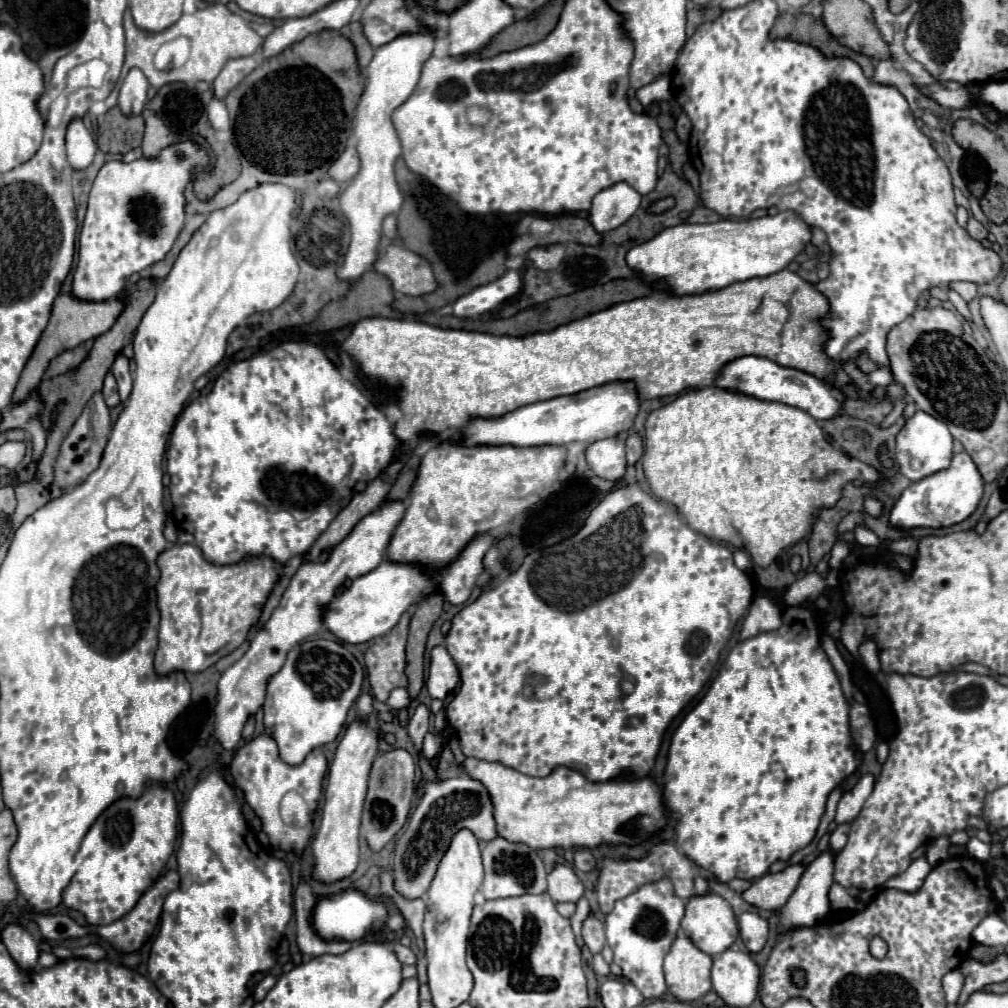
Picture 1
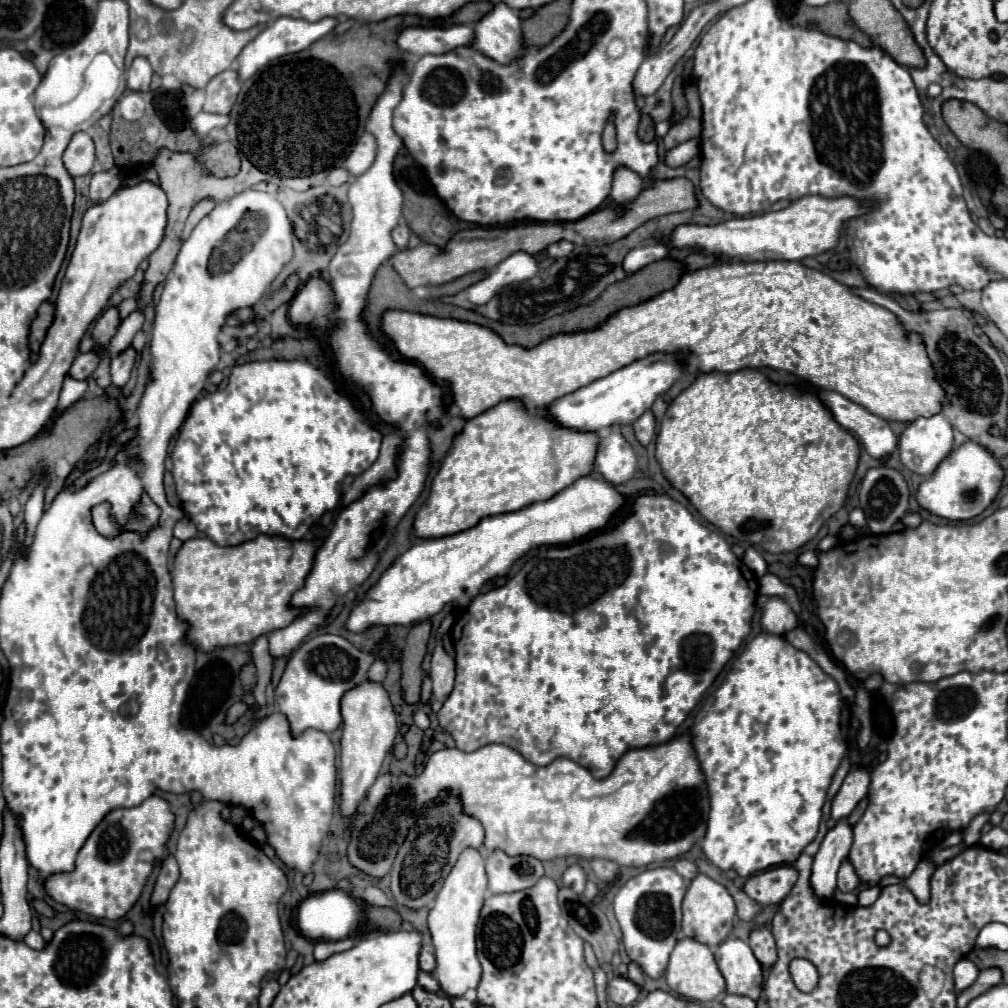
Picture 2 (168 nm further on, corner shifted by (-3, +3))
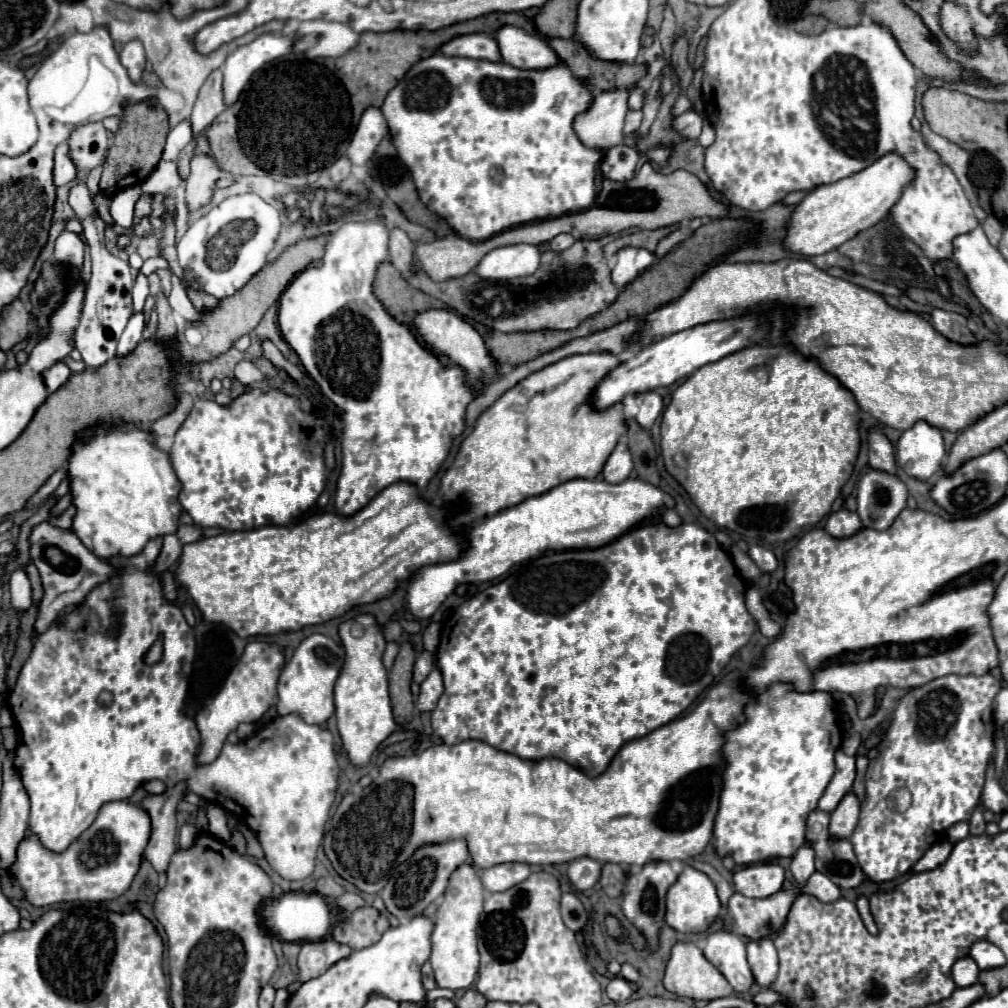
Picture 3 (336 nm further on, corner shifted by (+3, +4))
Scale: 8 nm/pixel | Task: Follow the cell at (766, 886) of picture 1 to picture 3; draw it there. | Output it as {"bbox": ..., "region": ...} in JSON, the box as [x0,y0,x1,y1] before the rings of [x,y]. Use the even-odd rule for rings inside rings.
{"bbox":[734,864,784,898],"region":[[[752,864],[734,874],[734,888],[750,898],[768,898],[782,890],[784,870],[782,866],[768,864]]]}

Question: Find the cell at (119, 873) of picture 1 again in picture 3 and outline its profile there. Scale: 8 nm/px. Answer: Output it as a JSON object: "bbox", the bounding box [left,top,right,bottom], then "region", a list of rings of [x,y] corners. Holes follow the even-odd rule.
{"bbox":[12,802,152,906],"region":[[[108,802],[100,808],[92,826],[68,846],[62,854],[46,850],[34,836],[24,838],[18,846],[18,860],[12,866],[16,882],[22,886],[26,900],[34,906],[52,906],[58,902],[106,902],[122,896],[140,864],[152,832],[148,812],[130,802]]]}

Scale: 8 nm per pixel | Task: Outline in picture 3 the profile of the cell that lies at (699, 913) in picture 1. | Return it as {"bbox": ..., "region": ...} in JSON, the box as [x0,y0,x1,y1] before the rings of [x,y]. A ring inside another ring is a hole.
{"bbox":[666,866,722,934],"region":[[[686,866],[682,870],[682,874],[678,876],[676,884],[668,890],[668,896],[666,896],[666,924],[672,926],[678,932],[684,932],[684,934],[704,932],[714,924],[714,920],[720,914],[720,908],[722,908],[722,904],[716,896],[716,886],[712,884],[712,880],[704,872],[694,870],[692,866]]]}

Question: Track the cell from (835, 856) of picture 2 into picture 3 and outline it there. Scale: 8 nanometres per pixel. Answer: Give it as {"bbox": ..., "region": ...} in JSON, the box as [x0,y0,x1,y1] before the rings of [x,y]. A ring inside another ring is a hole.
{"bbox":[830,792,860,840],"region":[[[850,792],[846,794],[846,798],[842,798],[838,808],[830,814],[830,838],[832,840],[850,838],[850,834],[854,832],[858,824],[858,816],[860,816],[860,802]]]}

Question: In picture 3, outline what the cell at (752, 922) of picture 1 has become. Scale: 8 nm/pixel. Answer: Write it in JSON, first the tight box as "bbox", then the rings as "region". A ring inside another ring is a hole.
{"bbox":[748,938,778,988],"region":[[[770,938],[750,940],[748,942],[748,964],[762,988],[768,988],[778,974],[778,954]]]}

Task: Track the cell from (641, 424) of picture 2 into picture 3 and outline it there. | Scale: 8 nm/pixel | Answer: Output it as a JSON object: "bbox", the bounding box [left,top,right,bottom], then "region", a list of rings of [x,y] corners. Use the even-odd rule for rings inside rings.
{"bbox":[636,392,662,430],"region":[[[656,392],[650,394],[638,394],[636,398],[638,404],[638,414],[636,414],[636,422],[640,424],[640,428],[650,430],[650,426],[654,424],[654,420],[660,416],[662,412],[662,398]]]}

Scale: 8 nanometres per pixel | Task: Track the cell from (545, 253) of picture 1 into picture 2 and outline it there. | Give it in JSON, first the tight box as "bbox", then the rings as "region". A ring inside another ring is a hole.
{"bbox":[548,241,574,259],"region":[[[556,241],[556,243],[552,243],[548,247],[548,255],[554,257],[554,259],[558,259],[558,257],[566,257],[572,249],[574,249],[572,243],[568,243],[568,241]]]}

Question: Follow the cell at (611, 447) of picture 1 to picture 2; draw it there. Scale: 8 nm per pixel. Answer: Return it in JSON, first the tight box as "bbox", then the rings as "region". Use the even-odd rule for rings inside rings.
{"bbox":[596,433,636,485],"region":[[[612,433],[600,441],[596,469],[604,475],[606,481],[620,485],[634,477],[636,467],[636,453],[620,433]]]}

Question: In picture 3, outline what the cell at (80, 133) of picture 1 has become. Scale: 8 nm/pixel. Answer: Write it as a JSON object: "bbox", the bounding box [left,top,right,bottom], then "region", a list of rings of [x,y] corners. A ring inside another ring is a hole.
{"bbox":[54,142,76,186],"region":[[[64,142],[56,148],[56,154],[54,154],[54,184],[62,186],[74,178],[76,178],[76,164],[72,162],[70,148]]]}

